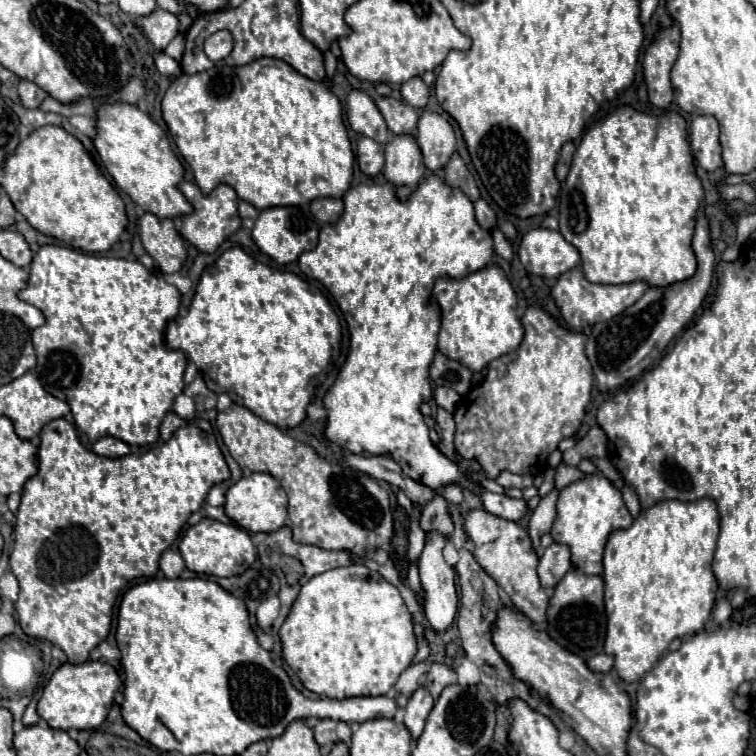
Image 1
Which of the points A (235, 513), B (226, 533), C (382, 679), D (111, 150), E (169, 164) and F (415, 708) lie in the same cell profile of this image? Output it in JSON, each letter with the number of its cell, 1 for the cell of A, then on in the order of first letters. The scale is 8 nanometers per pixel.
{"A":1,"B":2,"C":3,"D":4,"E":4,"F":5}

